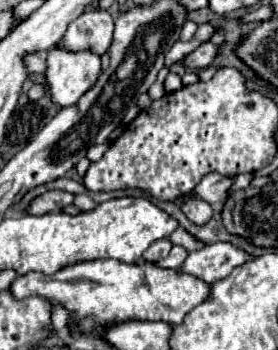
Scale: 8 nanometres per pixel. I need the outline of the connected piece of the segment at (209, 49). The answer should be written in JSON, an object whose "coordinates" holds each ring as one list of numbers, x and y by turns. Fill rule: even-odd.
{"coordinates":[[205,42,201,44,197,50,193,50,189,56,185,56,185,66,191,68,191,70,199,70,199,68,207,68,213,58,221,52,221,46,213,44,213,42]]}

